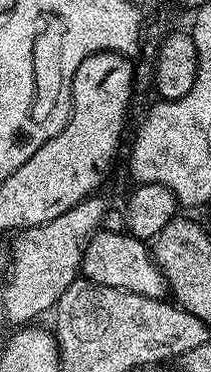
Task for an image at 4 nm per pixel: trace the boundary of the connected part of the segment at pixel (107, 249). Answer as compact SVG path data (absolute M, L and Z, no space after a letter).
M103 229L92 235L83 250L82 276L95 285L117 287L145 297L162 298L168 292L167 280L156 265L148 242L139 241L130 233L114 233Z

